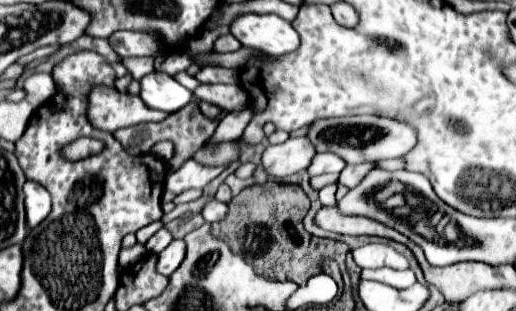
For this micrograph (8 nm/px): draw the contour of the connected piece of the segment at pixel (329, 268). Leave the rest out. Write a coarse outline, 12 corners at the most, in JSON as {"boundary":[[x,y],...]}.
{"boundary":[[324,262],[324,274],[336,280],[340,293],[344,283],[338,264]]}

